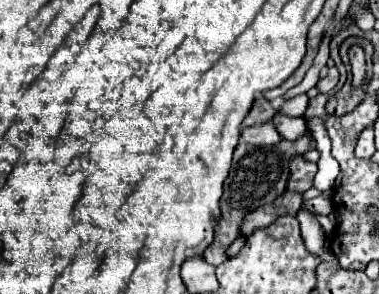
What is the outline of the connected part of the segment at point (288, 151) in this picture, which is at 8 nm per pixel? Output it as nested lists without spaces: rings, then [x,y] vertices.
[[[310,133],[302,135],[296,141],[282,139],[282,143],[276,143],[270,147],[256,147],[244,141],[238,143],[234,151],[234,161],[232,161],[232,173],[224,183],[224,195],[220,199],[220,221],[214,229],[214,241],[202,255],[206,263],[220,265],[226,259],[226,249],[238,237],[238,229],[244,213],[260,207],[266,201],[276,201],[286,191],[286,181],[290,175],[290,169],[288,169],[290,159],[294,155],[304,155],[310,149],[316,149],[316,141],[312,139]]]

